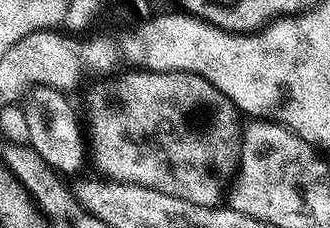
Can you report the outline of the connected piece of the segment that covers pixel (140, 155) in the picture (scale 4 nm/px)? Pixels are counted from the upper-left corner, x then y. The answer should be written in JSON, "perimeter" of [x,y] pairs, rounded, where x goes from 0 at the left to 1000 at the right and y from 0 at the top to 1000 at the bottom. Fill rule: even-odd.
{"perimeter":[[[418,303],[394,307],[385,325],[391,329],[364,325],[358,338],[348,338],[364,338],[364,346],[339,342],[333,355],[303,360],[312,368],[306,368],[303,382],[279,408],[276,439],[270,439],[264,452],[264,522],[270,535],[276,535],[276,592],[270,575],[273,693],[276,680],[282,693],[288,693],[291,724],[315,750],[303,754],[309,754],[309,763],[321,772],[327,789],[370,794],[379,803],[427,803],[442,820],[476,820],[488,846],[521,855],[539,873],[576,873],[582,890],[594,890],[597,899],[621,899],[624,908],[655,904],[655,895],[667,886],[670,838],[664,855],[664,785],[658,772],[639,759],[639,680],[645,662],[658,680],[670,675],[676,654],[688,649],[694,636],[700,636],[700,649],[706,654],[721,649],[730,601],[724,588],[724,544],[718,548],[718,531],[721,522],[730,522],[727,491],[703,452],[697,452],[697,443],[685,434],[682,421],[676,421],[664,390],[648,382],[648,373],[639,368],[615,329],[582,329],[579,320],[561,320],[558,311],[527,311],[509,329],[485,329],[461,311],[427,311]],[[612,482],[639,487],[639,561],[633,561],[627,575],[633,596],[627,596],[624,610],[618,610],[618,601],[609,592],[597,596],[594,610],[545,610],[548,592],[536,575],[533,553],[542,544],[561,544],[567,531],[564,518],[576,504],[579,487],[585,500],[597,504]]]}

